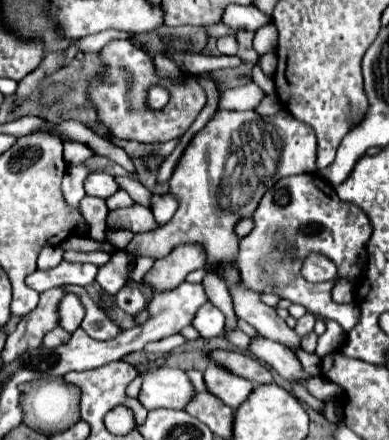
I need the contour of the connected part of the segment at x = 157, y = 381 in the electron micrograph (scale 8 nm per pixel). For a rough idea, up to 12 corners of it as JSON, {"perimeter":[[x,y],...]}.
{"perimeter":[[183,369],[143,375],[145,409],[185,409],[195,387]]}

